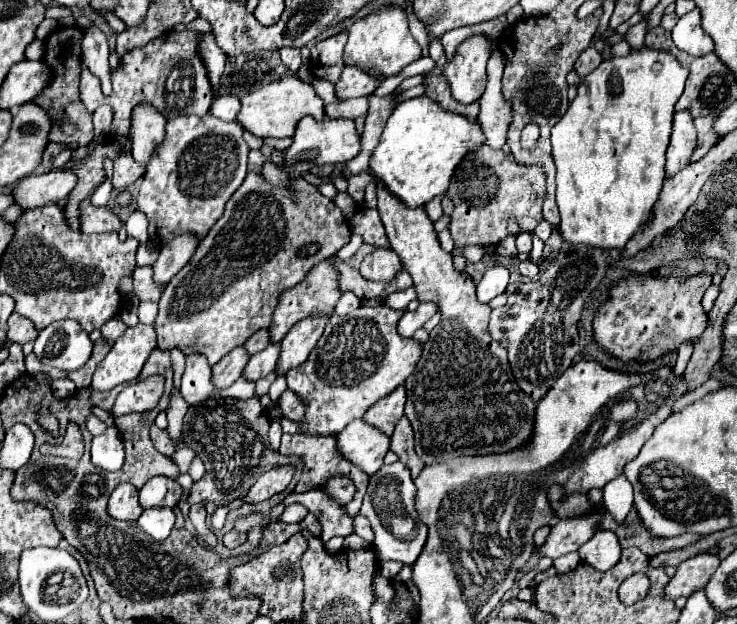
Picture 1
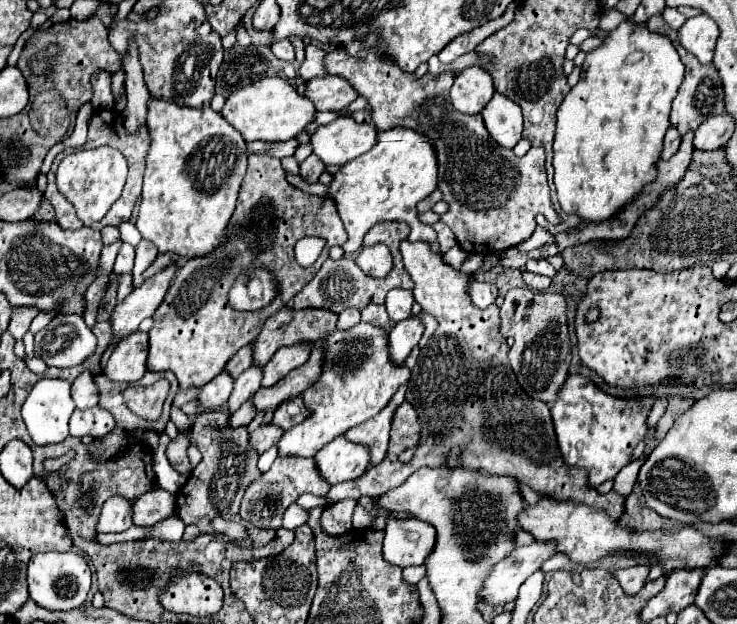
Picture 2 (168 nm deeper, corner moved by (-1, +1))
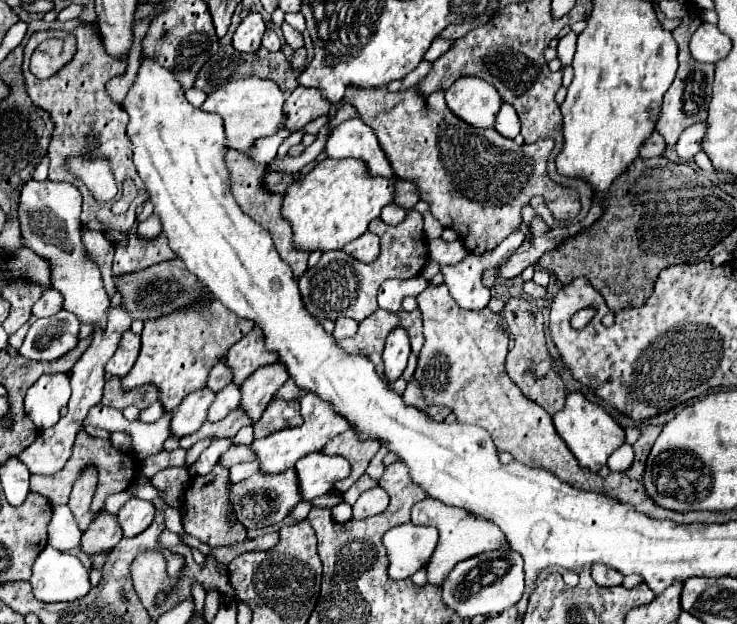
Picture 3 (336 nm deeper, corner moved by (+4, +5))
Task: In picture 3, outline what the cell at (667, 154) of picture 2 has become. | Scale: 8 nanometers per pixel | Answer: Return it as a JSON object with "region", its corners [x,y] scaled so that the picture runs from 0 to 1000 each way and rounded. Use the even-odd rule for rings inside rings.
{"region":[[[885,213],[874,229],[871,229],[871,236],[868,236],[868,252],[871,255],[879,255],[879,252],[893,252],[893,248],[898,248],[898,242],[904,239],[904,232],[901,232],[901,223],[896,220],[896,213]]]}

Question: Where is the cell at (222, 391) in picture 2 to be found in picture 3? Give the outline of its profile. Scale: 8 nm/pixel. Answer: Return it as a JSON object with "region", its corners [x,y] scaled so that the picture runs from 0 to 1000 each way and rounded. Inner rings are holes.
{"region":[[[271,623],[266,630],[258,630],[255,636],[250,636],[242,659],[233,662],[231,697],[244,704],[244,700],[266,694],[274,684],[274,678],[280,675],[280,662],[282,662],[282,649],[288,649],[288,636],[293,636],[293,633],[282,630],[282,623]]]}

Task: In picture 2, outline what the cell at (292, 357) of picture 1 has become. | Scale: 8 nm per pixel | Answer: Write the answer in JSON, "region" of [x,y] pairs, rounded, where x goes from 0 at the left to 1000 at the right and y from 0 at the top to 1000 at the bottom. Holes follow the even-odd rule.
{"region":[[[400,550],[392,556],[381,556],[370,575],[357,588],[357,620],[362,617],[373,617],[376,611],[381,611],[389,598],[395,598],[398,591],[408,588],[422,566],[422,550]]]}

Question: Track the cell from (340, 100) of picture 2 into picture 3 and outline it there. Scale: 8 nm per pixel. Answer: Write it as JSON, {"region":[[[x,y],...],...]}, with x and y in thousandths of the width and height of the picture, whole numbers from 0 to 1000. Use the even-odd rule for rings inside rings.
{"region":[[[402,139],[396,152],[385,162],[385,207],[391,210],[407,210],[415,197],[426,194],[434,184],[445,184],[448,168],[434,155],[431,143],[415,143]]]}

